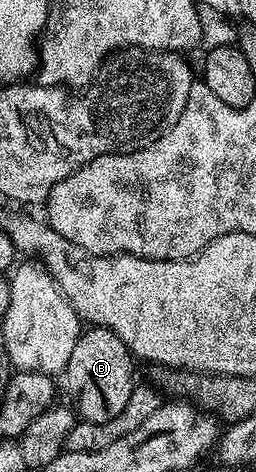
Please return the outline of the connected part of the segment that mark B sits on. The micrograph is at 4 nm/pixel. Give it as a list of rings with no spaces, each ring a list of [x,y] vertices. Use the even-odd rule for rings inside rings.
[[[86,328],[71,350],[71,359],[67,359],[63,374],[64,380],[69,380],[69,393],[73,396],[76,412],[95,424],[115,419],[115,415],[123,411],[135,386],[133,364],[135,358],[119,335],[110,329]]]

